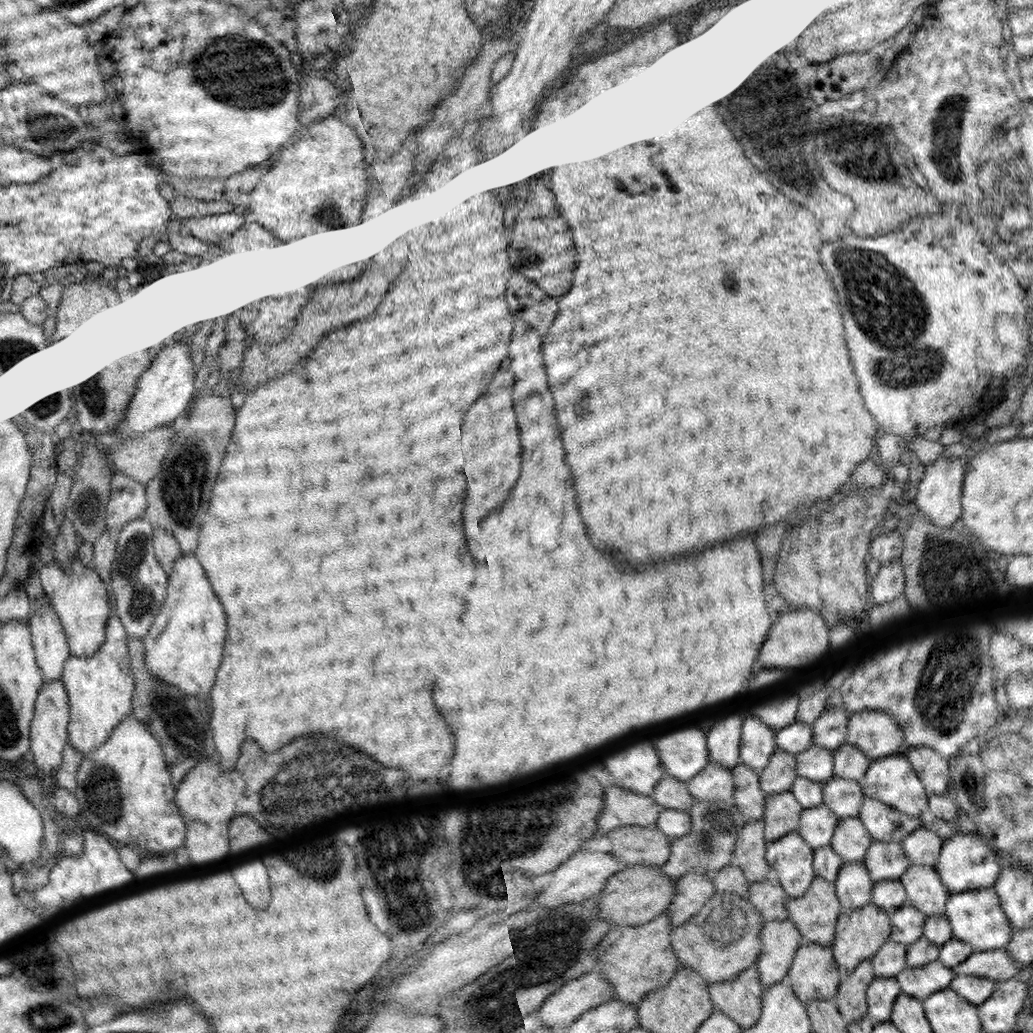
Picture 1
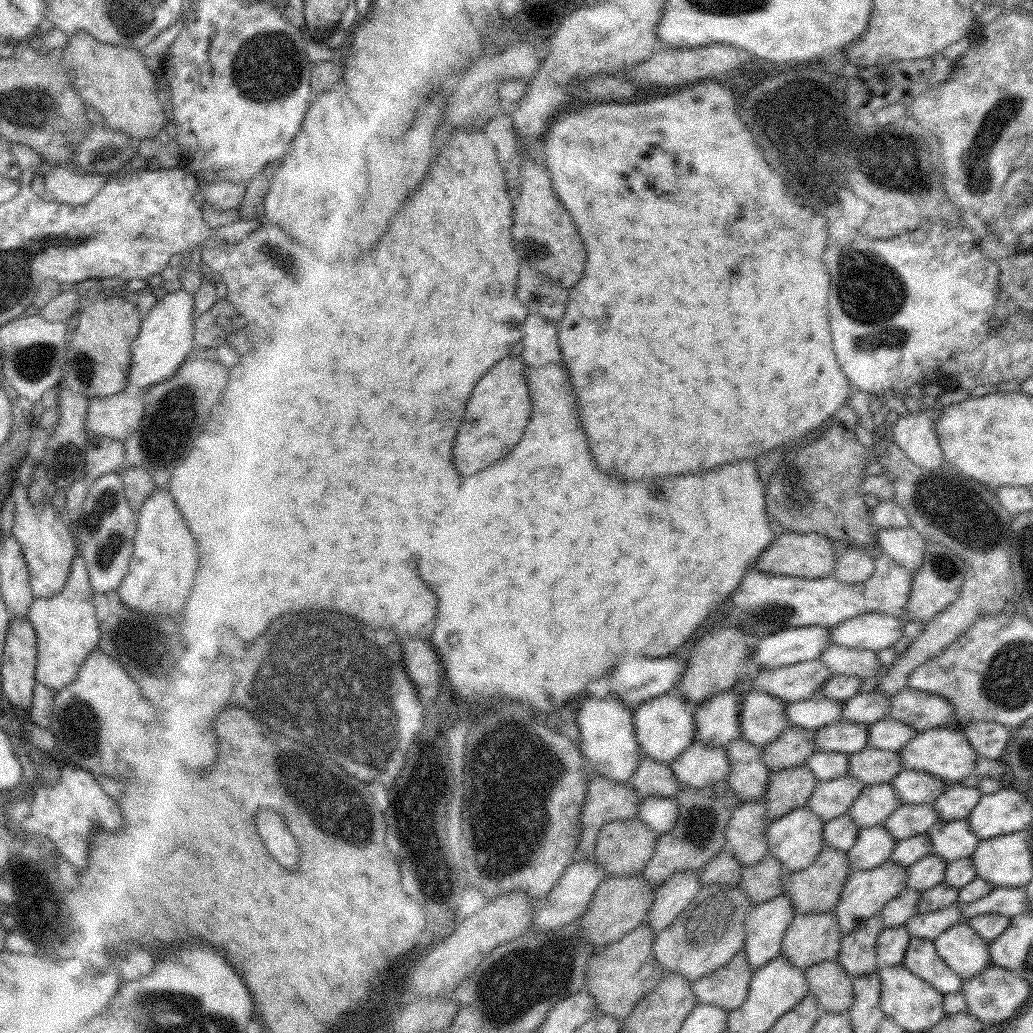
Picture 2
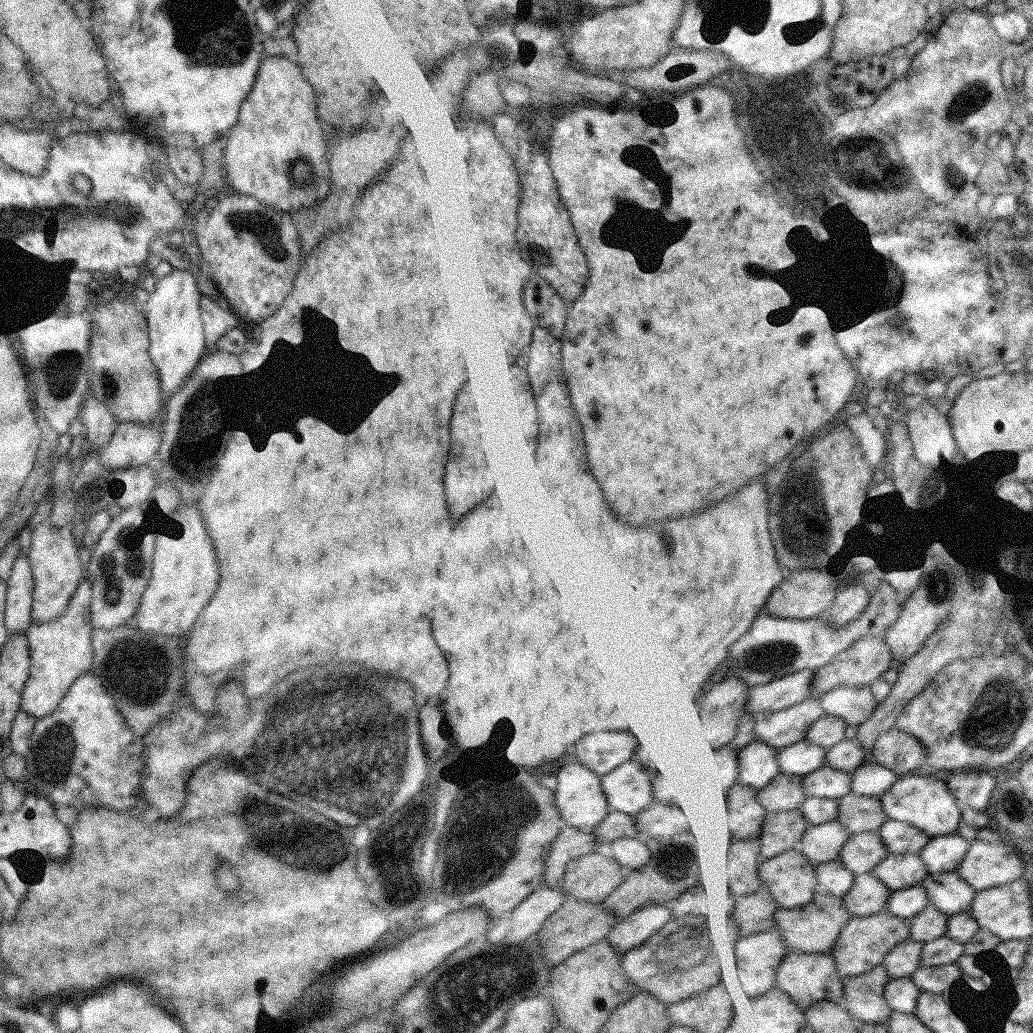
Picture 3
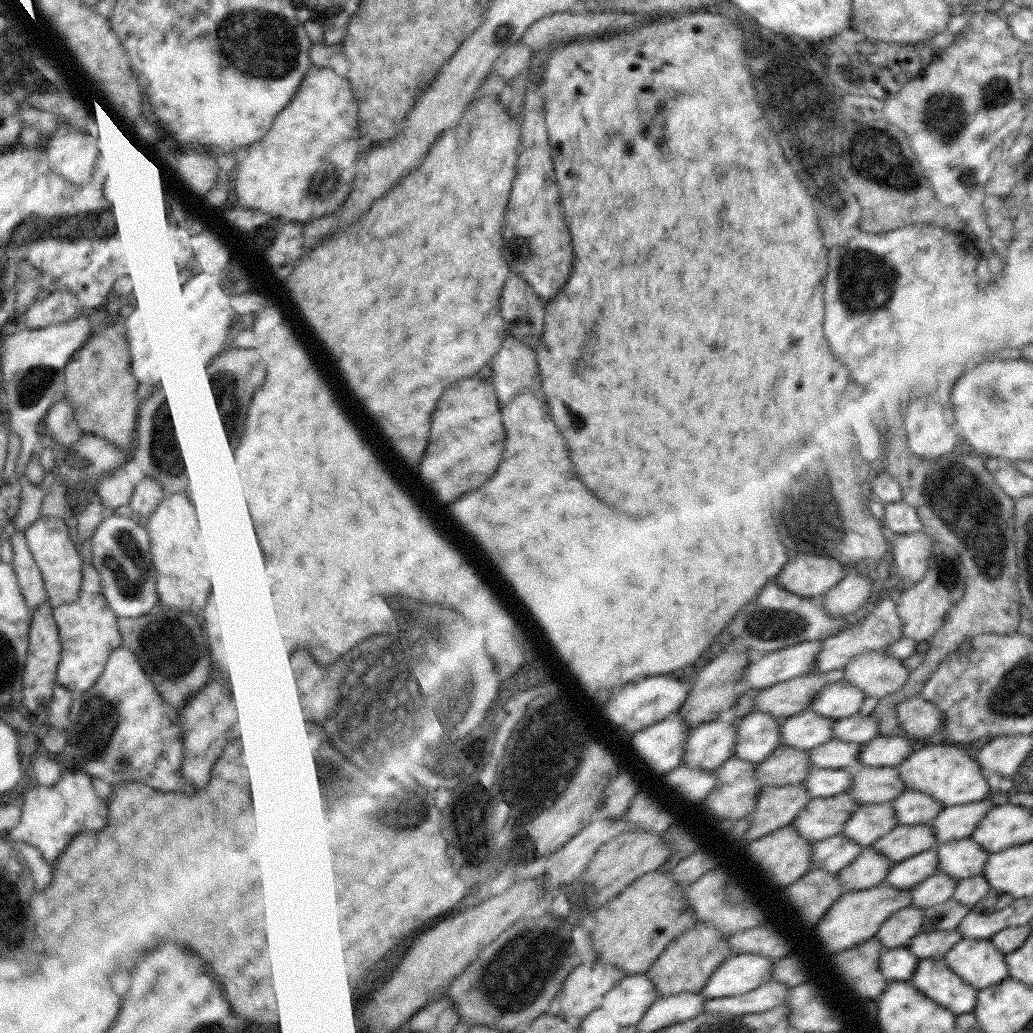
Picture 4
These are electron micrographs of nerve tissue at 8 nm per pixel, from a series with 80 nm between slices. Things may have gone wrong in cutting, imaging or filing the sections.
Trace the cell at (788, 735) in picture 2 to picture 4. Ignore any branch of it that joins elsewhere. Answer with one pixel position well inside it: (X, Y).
(785, 767)

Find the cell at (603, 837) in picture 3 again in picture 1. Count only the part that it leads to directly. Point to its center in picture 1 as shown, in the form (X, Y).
(671, 795)

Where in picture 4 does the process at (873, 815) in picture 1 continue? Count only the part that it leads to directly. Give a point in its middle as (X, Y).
(914, 809)

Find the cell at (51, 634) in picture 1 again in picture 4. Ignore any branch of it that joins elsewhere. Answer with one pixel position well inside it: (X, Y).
(31, 583)

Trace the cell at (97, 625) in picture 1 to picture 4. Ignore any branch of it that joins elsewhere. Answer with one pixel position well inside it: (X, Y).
(59, 561)

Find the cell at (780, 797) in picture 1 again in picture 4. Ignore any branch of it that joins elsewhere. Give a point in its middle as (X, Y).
(778, 807)

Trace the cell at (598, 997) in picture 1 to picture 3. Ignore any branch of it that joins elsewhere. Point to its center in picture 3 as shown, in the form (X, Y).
(528, 1020)

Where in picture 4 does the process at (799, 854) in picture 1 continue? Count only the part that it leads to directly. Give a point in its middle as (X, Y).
(781, 860)

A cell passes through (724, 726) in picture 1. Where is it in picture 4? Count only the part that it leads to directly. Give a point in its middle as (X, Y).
(710, 744)

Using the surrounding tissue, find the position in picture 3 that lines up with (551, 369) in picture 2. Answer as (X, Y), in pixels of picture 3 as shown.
(554, 391)

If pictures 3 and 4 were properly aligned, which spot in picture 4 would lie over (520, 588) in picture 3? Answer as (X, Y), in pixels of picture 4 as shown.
(537, 562)

